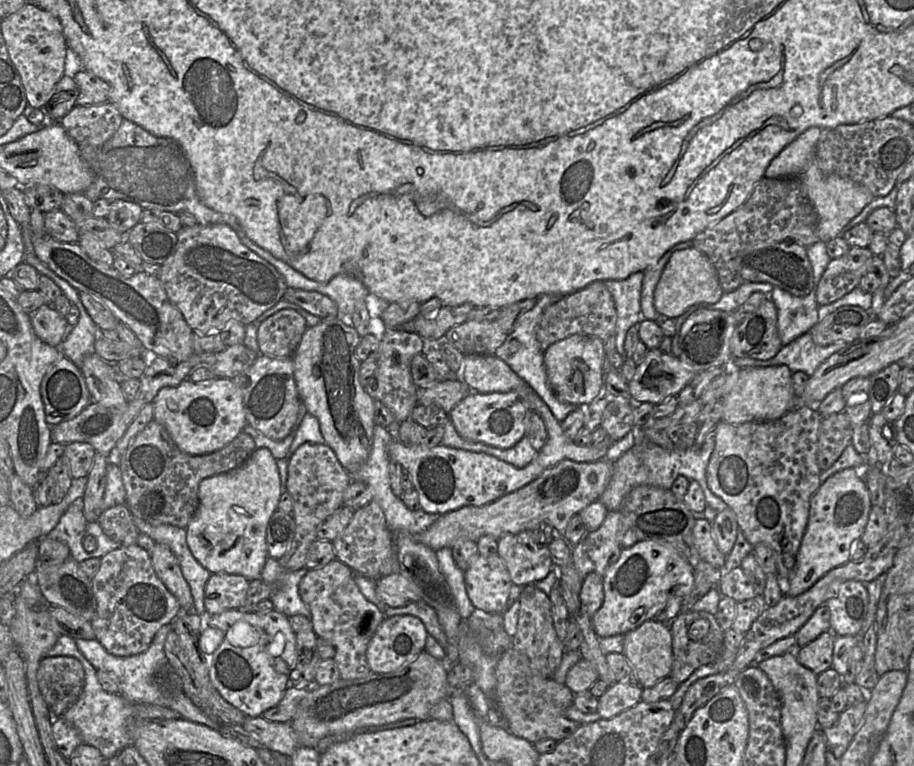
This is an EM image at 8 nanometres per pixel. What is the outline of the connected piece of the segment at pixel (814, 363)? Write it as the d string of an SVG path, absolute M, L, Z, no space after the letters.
M807 332L783 346L771 359L733 358L733 362L737 367L748 364L754 364L757 367L786 365L793 373L802 371L812 376L824 361L848 345L848 342L838 341L827 346L820 346L813 341L812 336Z

